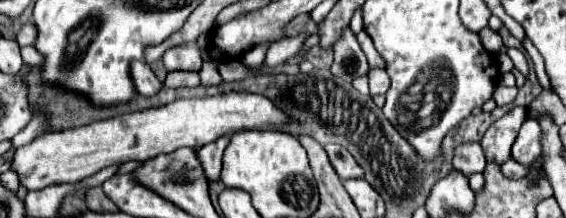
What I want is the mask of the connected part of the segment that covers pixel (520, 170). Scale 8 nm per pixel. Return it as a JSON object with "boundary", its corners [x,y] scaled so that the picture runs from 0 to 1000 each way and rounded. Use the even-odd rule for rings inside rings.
{"boundary":[[[899,729],[899,739],[889,748],[889,784],[896,794],[896,812],[917,821],[917,812],[928,812],[928,803],[931,803],[935,766],[928,766],[924,748],[917,748],[917,739],[910,739],[910,729]]]}

